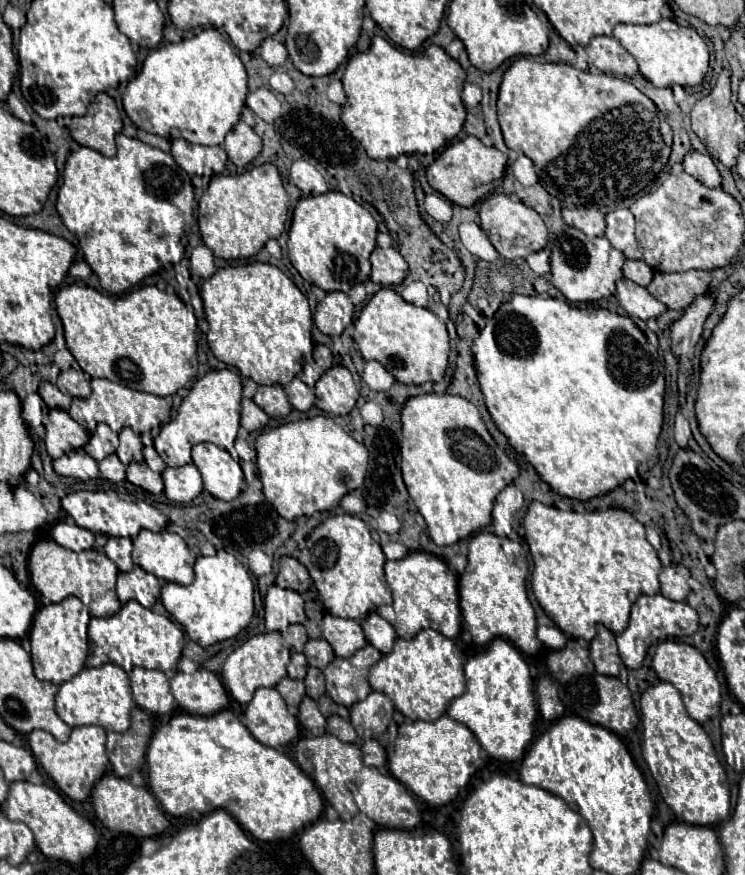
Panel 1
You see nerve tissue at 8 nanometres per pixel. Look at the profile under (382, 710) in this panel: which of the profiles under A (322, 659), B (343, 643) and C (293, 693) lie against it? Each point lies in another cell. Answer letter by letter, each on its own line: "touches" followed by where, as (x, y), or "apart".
A: apart
B: apart
C: apart

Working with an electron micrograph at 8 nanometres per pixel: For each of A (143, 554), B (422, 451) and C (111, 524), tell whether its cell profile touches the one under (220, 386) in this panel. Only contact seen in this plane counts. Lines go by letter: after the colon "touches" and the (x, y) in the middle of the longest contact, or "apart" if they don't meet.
A: apart
B: apart
C: apart

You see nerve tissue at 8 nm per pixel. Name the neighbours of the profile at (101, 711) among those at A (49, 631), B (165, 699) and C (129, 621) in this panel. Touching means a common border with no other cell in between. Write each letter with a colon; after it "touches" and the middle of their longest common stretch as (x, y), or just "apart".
A: touches (72, 676)
B: touches (131, 688)
C: touches (107, 663)

